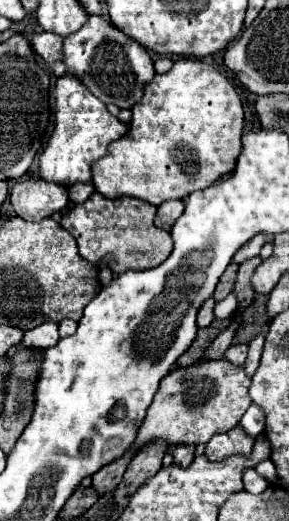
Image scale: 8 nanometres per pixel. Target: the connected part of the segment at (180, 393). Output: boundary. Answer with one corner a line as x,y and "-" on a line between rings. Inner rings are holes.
204,359
190,367
176,367
160,381
160,389
152,405
148,407
148,413
136,433
136,441
132,443
130,451
92,475
94,489
100,495
112,491
122,481
126,465
132,461
138,449
148,445
150,441
166,441
168,447
198,445
206,443
216,433
230,431
240,423
242,415
252,403
252,399
248,397
248,387
250,377
246,375
244,367
228,363
226,359

